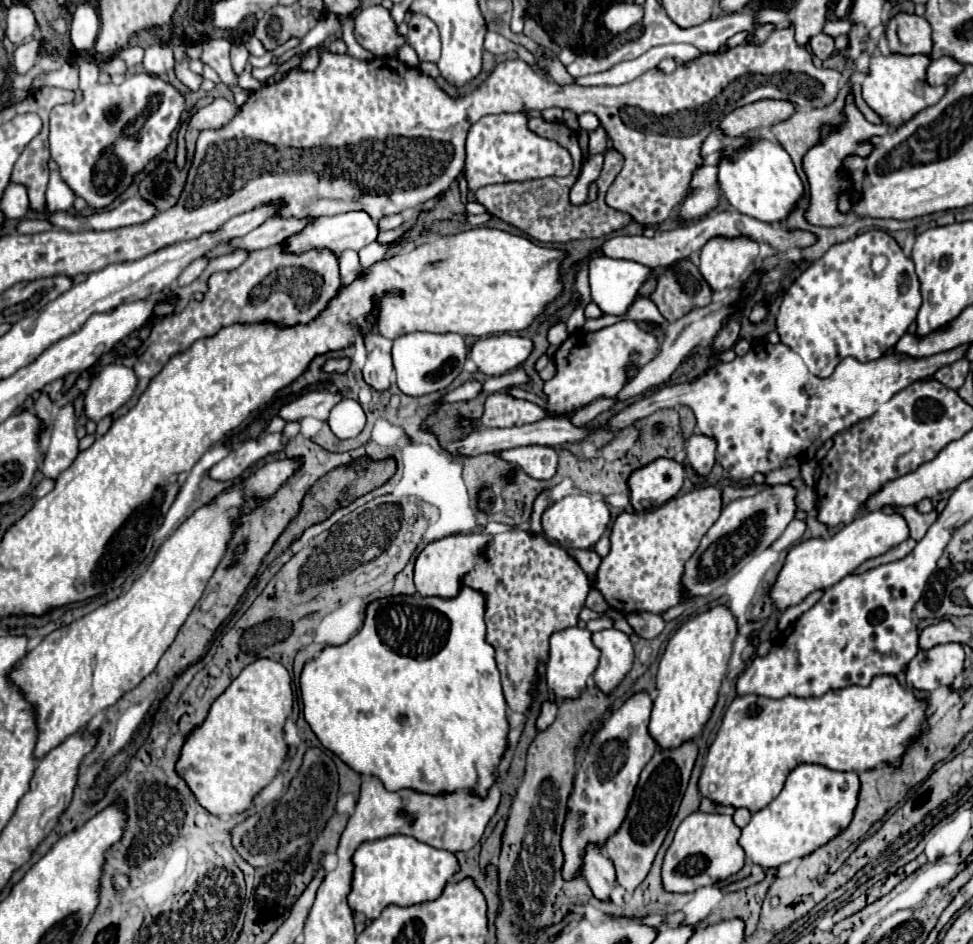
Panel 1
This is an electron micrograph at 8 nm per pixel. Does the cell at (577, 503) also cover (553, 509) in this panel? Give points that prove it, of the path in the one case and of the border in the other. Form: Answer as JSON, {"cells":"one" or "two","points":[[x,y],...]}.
{"cells":"one","points":[[568,513]]}

